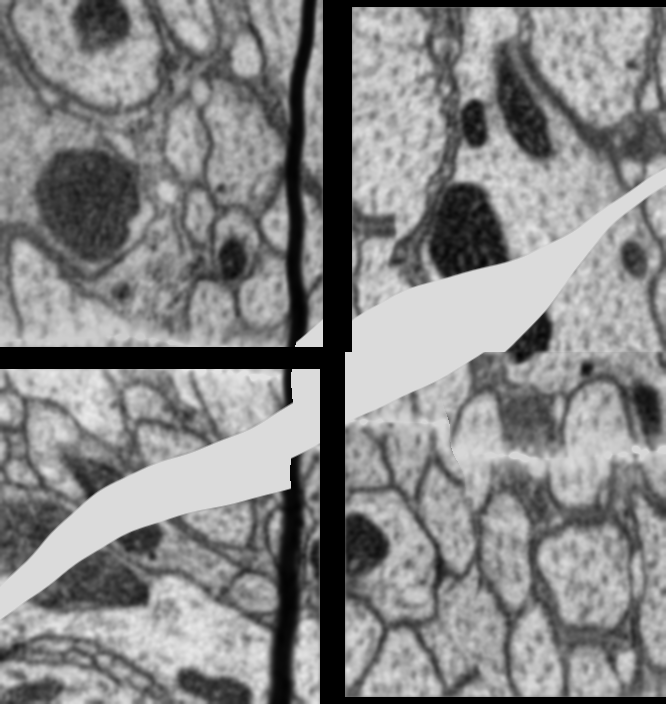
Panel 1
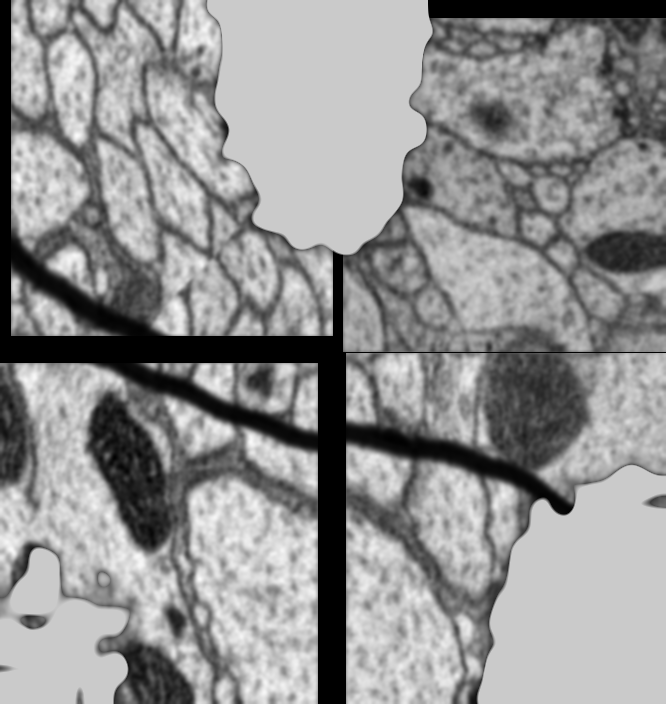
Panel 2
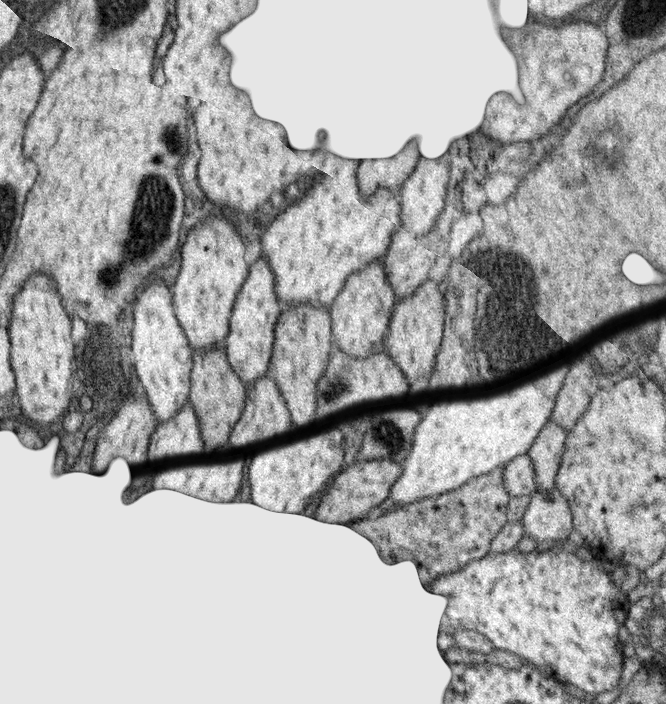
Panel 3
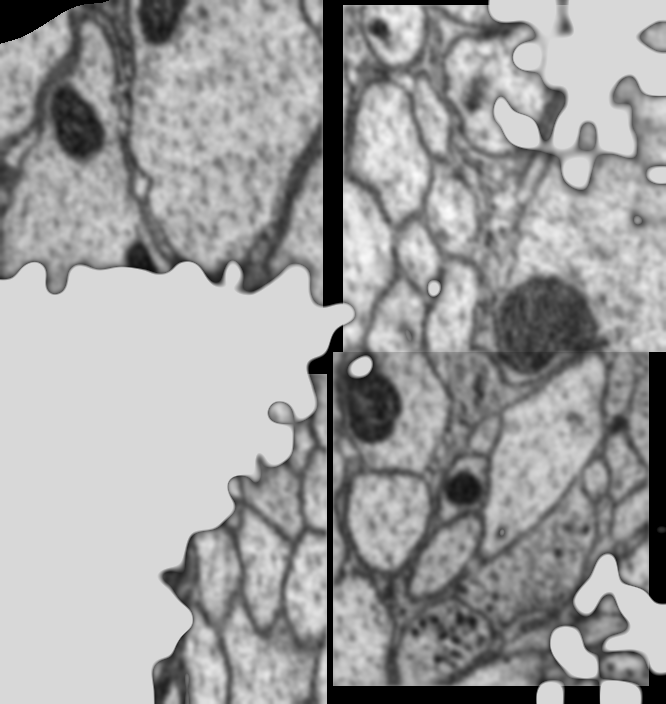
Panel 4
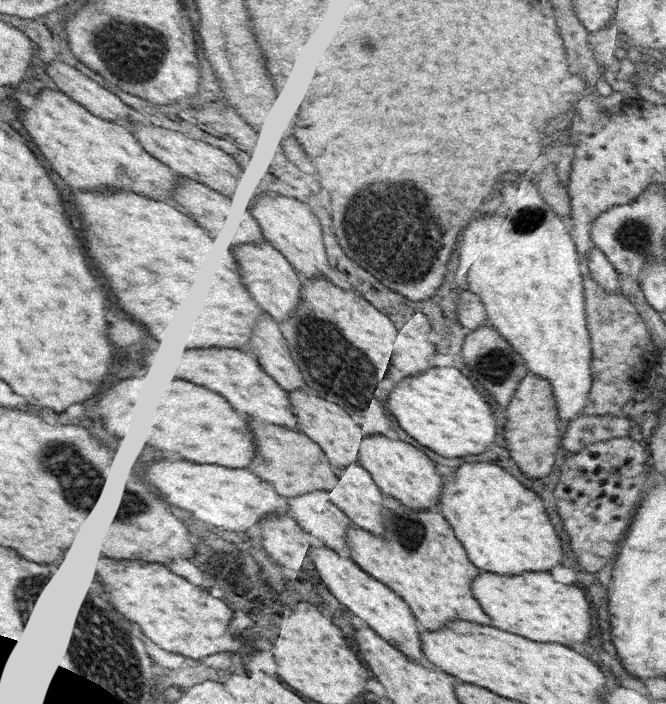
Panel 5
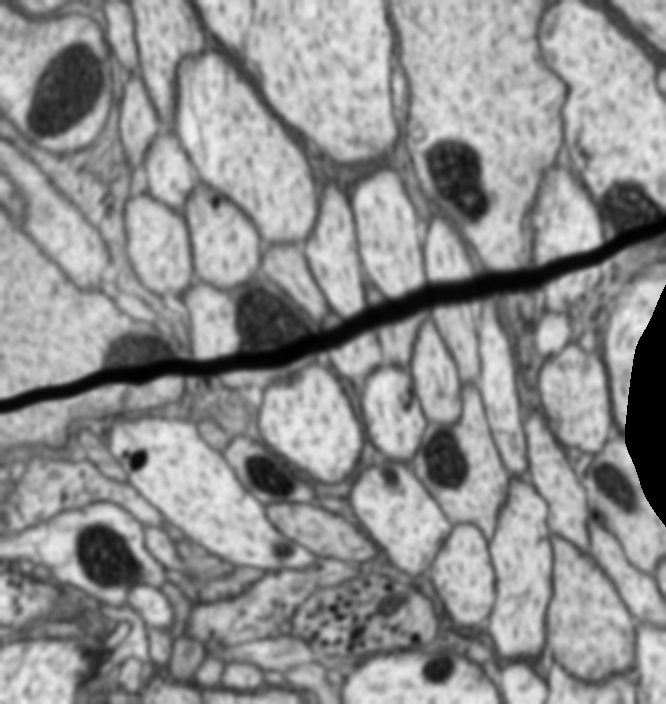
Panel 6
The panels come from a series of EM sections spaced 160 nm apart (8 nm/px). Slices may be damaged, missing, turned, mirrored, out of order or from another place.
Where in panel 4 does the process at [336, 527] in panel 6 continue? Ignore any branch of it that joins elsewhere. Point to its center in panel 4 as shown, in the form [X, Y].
[443, 560]

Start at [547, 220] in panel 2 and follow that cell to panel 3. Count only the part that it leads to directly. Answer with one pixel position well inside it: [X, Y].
[520, 478]

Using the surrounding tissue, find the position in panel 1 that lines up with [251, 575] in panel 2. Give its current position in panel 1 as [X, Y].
[399, 109]

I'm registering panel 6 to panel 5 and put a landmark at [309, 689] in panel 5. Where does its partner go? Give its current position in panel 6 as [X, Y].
[601, 421]

